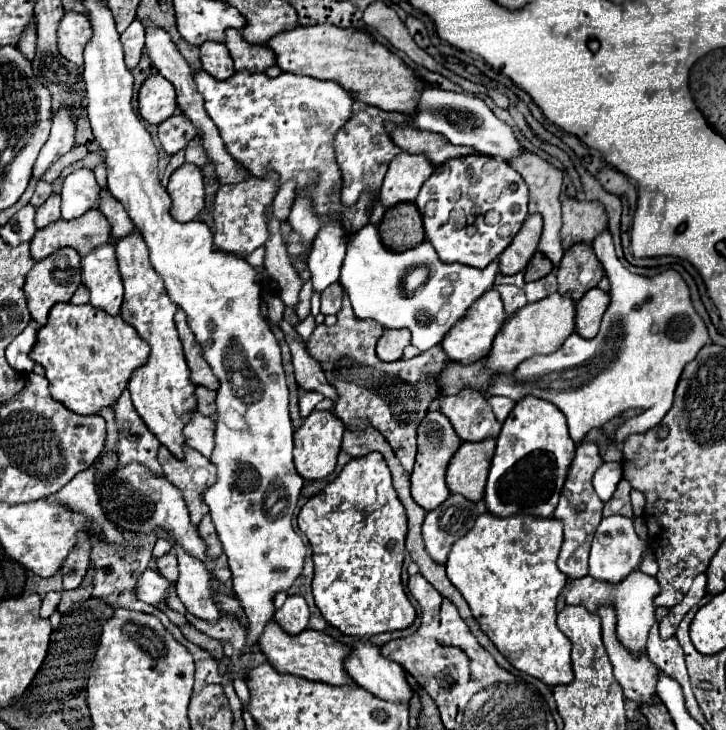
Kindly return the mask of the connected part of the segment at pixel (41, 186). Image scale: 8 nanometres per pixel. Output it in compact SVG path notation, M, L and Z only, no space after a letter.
M38 181L38 185L36 185L36 191L34 191L34 197L32 197L32 205L34 207L40 207L48 197L52 195L52 185L50 183L46 183L46 181Z

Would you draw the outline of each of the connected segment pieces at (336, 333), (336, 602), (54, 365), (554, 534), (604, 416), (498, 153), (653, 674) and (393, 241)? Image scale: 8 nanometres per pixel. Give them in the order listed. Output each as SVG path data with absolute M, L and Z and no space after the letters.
M346 291L342 309L336 317L338 323L334 327L318 325L306 343L308 353L322 365L330 385L338 389L338 401L334 403L332 413L350 429L366 429L368 423L378 429L394 449L402 467L410 473L416 457L416 429L422 417L426 417L432 401L438 397L440 385L436 383L436 377L450 363L450 357L442 347L432 347L414 361L380 361L376 343L382 337L384 327L378 325L378 321L354 317Z
M380 453L352 459L342 473L300 509L298 527L308 537L314 551L312 593L324 619L344 635L368 639L378 633L406 629L416 621L416 609L408 601L402 585L402 563L406 553L406 513L392 487L392 477Z
M60 303L54 305L48 317L48 323L38 331L38 343L32 349L30 357L40 363L46 369L46 379L50 381L50 393L54 399L64 403L68 409L72 409L78 415L94 415L100 413L104 407L114 407L122 391L128 387L130 375L146 365L150 357L150 347L134 327L124 323L120 315L112 317L92 305L72 305L72 303Z
M482 513L474 525L474 529L454 543L446 571L452 585L462 593L468 601L476 621L482 631L490 637L496 649L522 673L540 679L548 687L568 685L574 679L570 651L570 639L556 627L556 599L566 585L568 577L556 567L558 551L562 545L562 523L556 519L540 519L540 517L494 517L490 513Z
M608 229L602 231L592 245L596 257L604 265L606 277L610 279L612 299L610 307L604 313L600 333L594 339L570 335L558 351L550 355L534 355L532 359L522 361L512 375L492 377L492 383L486 389L488 395L504 395L512 401L522 401L524 397L534 395L538 399L554 403L566 415L570 437L576 443L582 443L590 429L606 425L610 419L618 417L628 409L642 409L642 413L624 423L624 439L630 433L644 433L658 425L666 411L672 407L674 389L684 365L690 363L696 357L696 353L708 343L708 329L700 315L694 311L694 305L690 301L690 289L674 269L668 269L656 277L642 277L630 273L616 257L612 235Z
M426 87L418 101L418 113L414 117L408 117L408 121L418 129L442 133L454 145L474 147L476 153L480 155L512 161L524 151L512 127L500 121L480 97L470 95L470 93L454 93L454 91L444 91L438 87Z
M610 603L602 605L598 609L598 615L602 619L604 647L612 661L614 677L622 685L624 695L636 703L654 703L654 695L658 695L658 691L656 691L658 669L650 663L650 659L646 655L640 659L634 659L632 653L618 641L616 613Z
M398 203L396 207L386 209L378 233L384 247L396 253L420 245L424 241L424 225L416 205Z

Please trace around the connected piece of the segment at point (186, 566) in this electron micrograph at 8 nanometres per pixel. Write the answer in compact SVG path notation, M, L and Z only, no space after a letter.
M174 545L174 551L178 557L178 569L180 569L180 579L176 583L176 593L180 601L184 603L186 611L192 613L194 617L204 619L208 623L216 623L220 617L220 611L212 601L210 573L198 559L190 557L178 545Z

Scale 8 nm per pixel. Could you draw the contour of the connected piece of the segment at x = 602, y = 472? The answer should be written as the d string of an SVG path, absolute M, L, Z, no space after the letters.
M604 463L596 473L594 473L594 489L602 501L608 501L612 493L616 491L618 481L622 479L622 465L620 463Z

